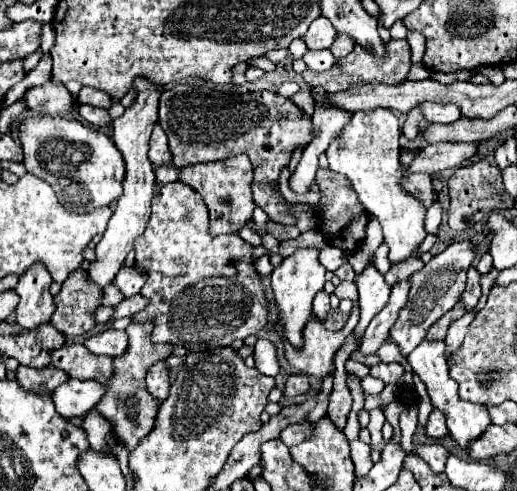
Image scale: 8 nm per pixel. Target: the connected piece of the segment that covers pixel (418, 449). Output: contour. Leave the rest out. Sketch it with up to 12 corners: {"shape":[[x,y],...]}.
{"shape":[[412,444],[434,472],[444,472],[448,450],[442,444]]}

